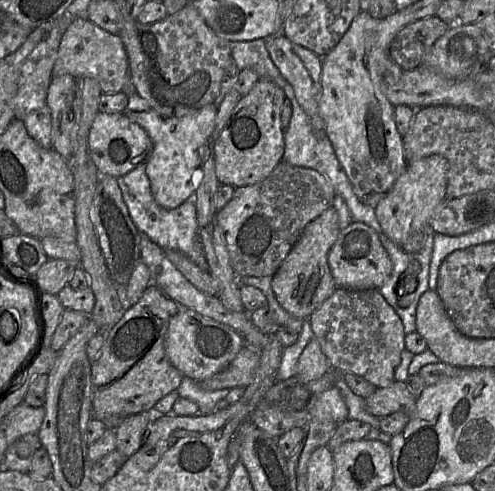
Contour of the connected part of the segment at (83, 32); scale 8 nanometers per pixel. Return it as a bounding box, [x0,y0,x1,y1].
[52,17,129,94]

